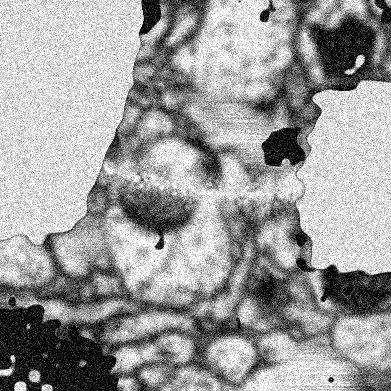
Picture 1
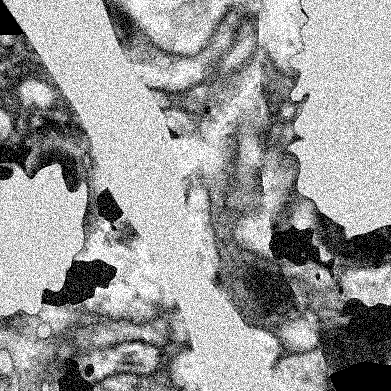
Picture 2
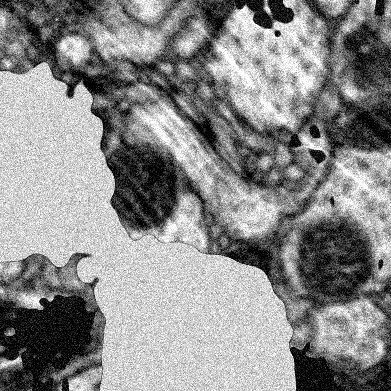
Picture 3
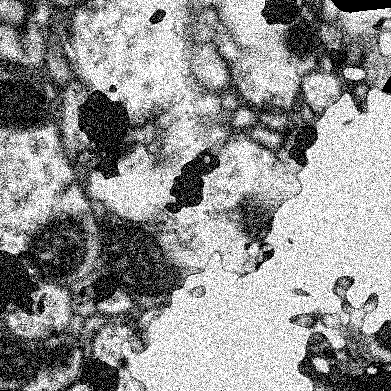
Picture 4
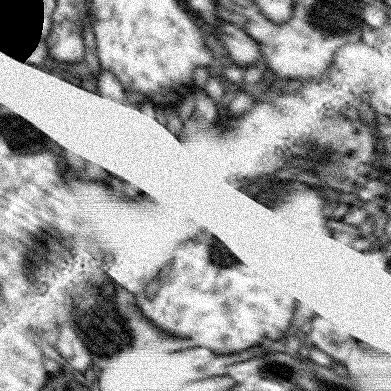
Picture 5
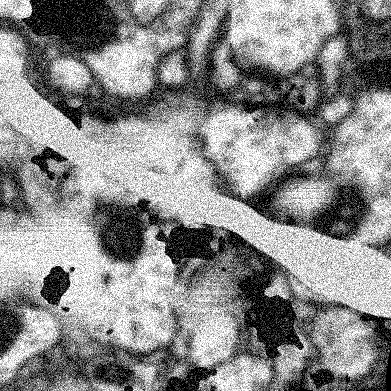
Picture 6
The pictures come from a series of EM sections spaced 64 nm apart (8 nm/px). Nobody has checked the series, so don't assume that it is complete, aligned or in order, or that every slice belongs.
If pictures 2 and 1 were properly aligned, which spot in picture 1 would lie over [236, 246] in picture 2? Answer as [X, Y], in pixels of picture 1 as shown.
[254, 251]

